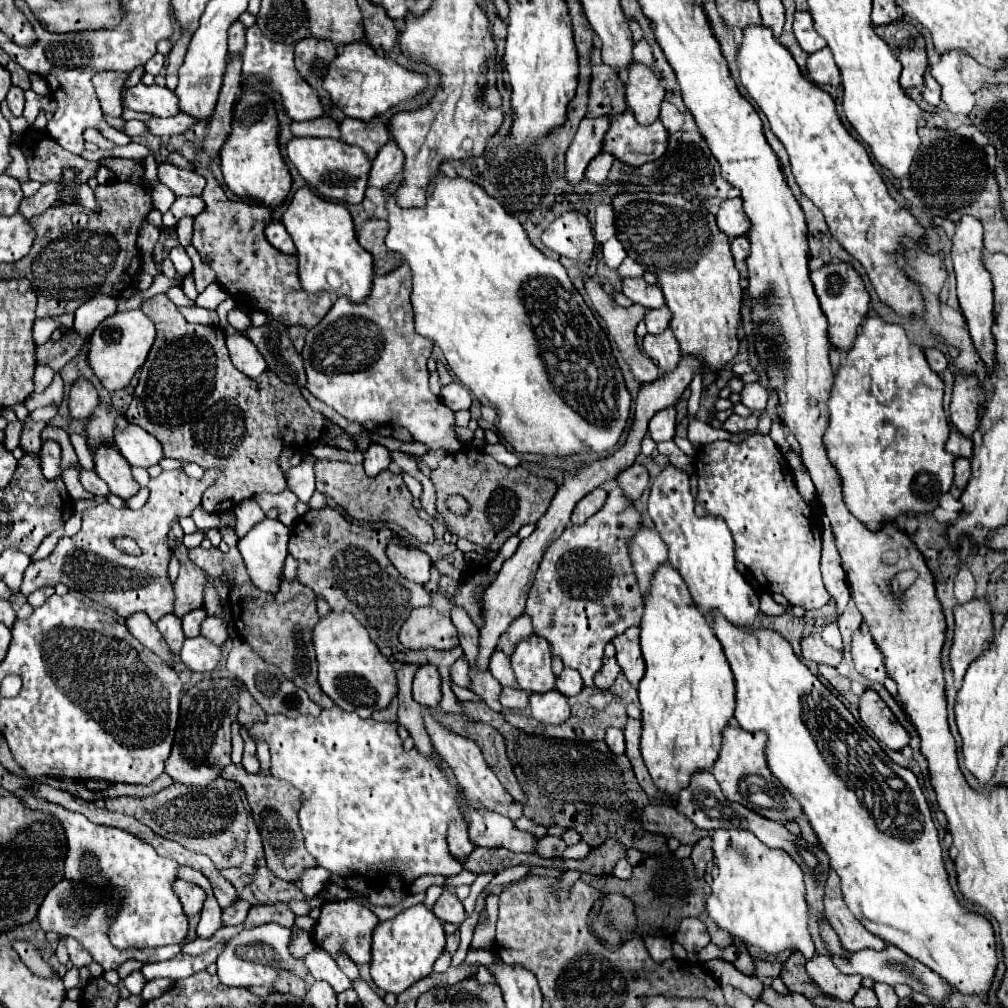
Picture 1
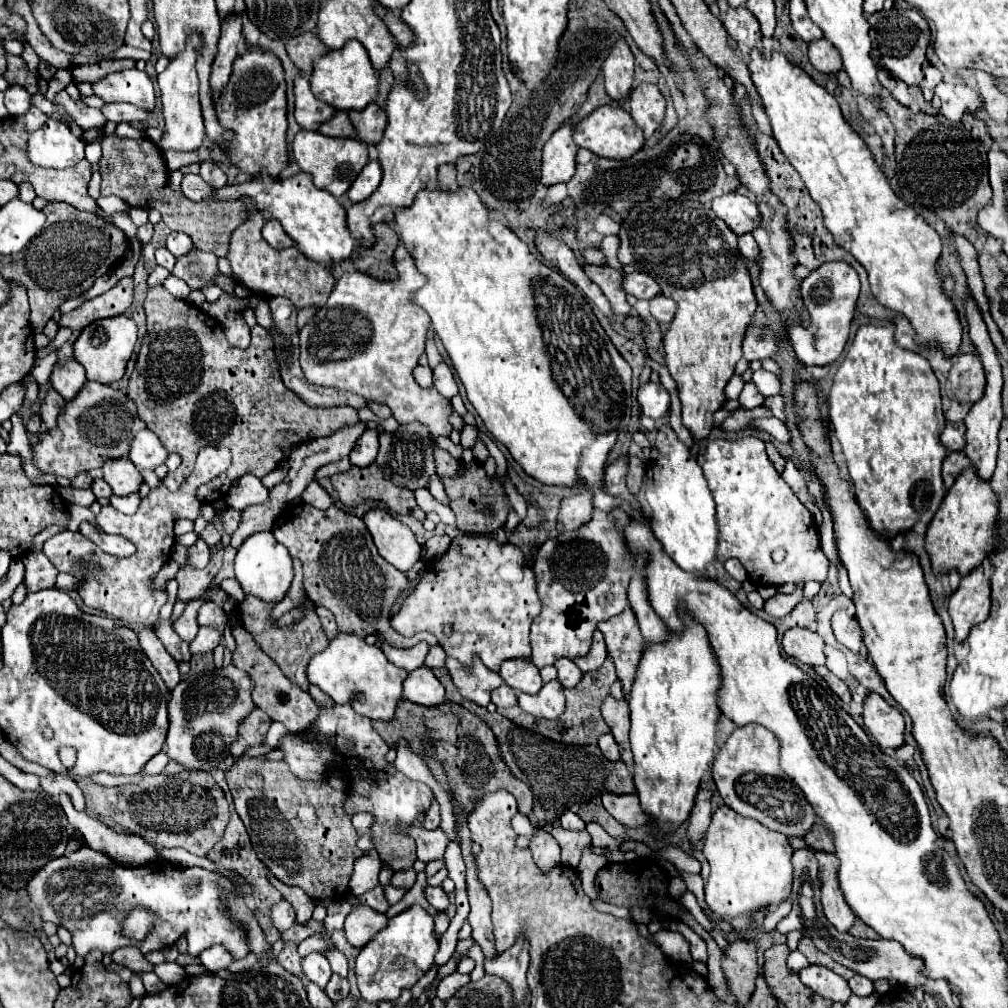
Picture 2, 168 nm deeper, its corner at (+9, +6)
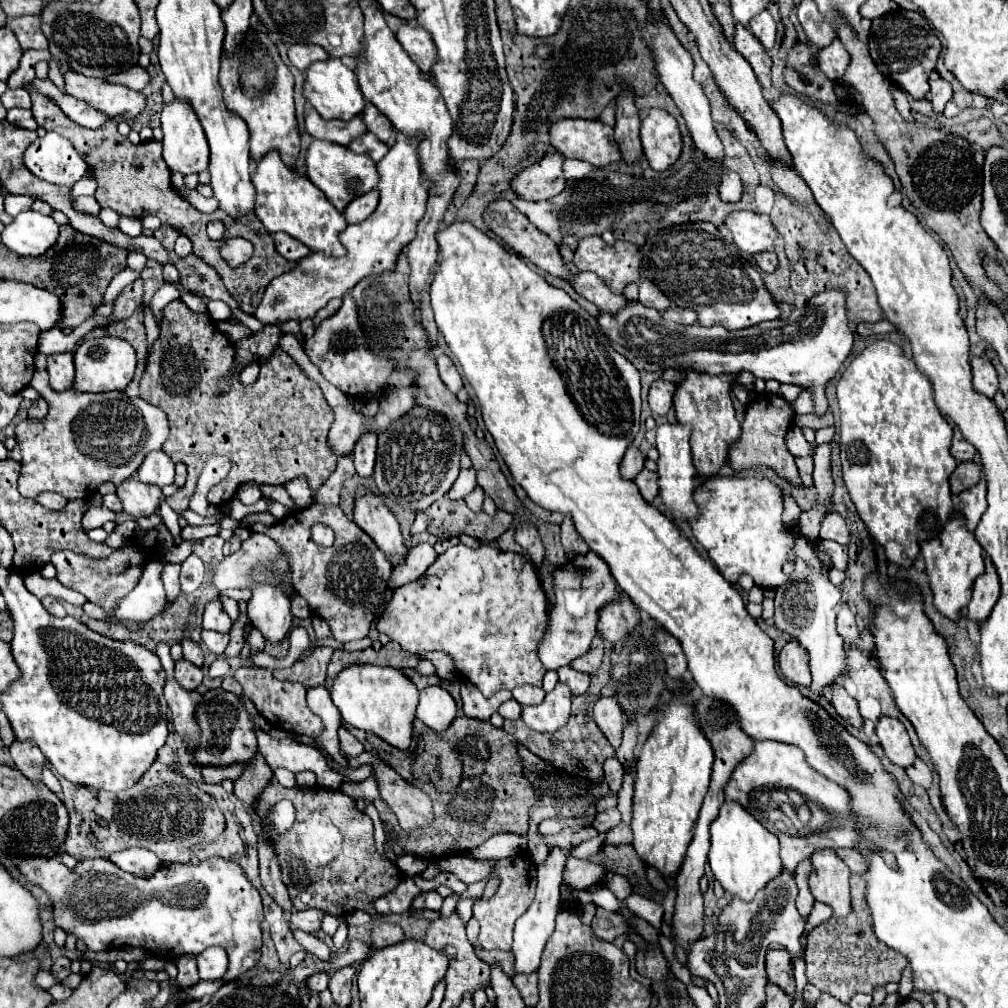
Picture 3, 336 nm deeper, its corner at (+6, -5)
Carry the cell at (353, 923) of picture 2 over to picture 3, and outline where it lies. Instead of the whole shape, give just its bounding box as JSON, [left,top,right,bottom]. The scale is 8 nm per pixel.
[370,922,404,948]

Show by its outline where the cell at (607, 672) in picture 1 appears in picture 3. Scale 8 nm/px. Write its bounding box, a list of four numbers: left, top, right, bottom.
[570,636,604,674]

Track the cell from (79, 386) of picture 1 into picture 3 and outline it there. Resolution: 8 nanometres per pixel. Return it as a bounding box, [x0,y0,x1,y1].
[46,352,74,392]

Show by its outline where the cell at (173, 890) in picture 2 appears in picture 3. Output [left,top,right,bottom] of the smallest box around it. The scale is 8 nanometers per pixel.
[18,856,264,982]

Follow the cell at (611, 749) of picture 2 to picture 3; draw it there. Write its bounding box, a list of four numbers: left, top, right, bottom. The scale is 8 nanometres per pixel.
[604,758,624,794]

